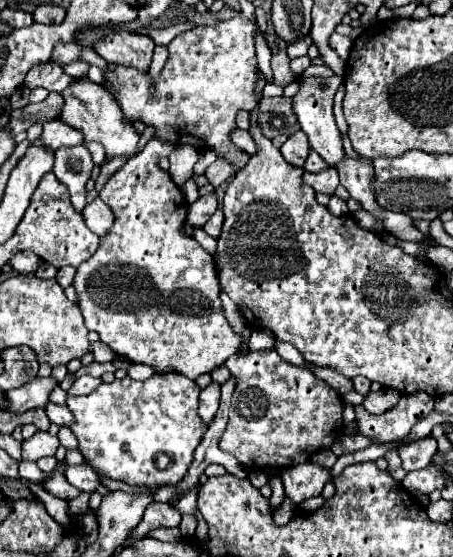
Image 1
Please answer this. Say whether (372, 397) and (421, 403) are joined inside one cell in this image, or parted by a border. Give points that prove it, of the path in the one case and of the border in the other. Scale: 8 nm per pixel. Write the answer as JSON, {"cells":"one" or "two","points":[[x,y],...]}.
{"cells":"two","points":[[364,405],[365,410],[367,410],[369,414],[381,415],[387,412],[387,410],[395,408],[395,406],[397,406],[402,396]]}

